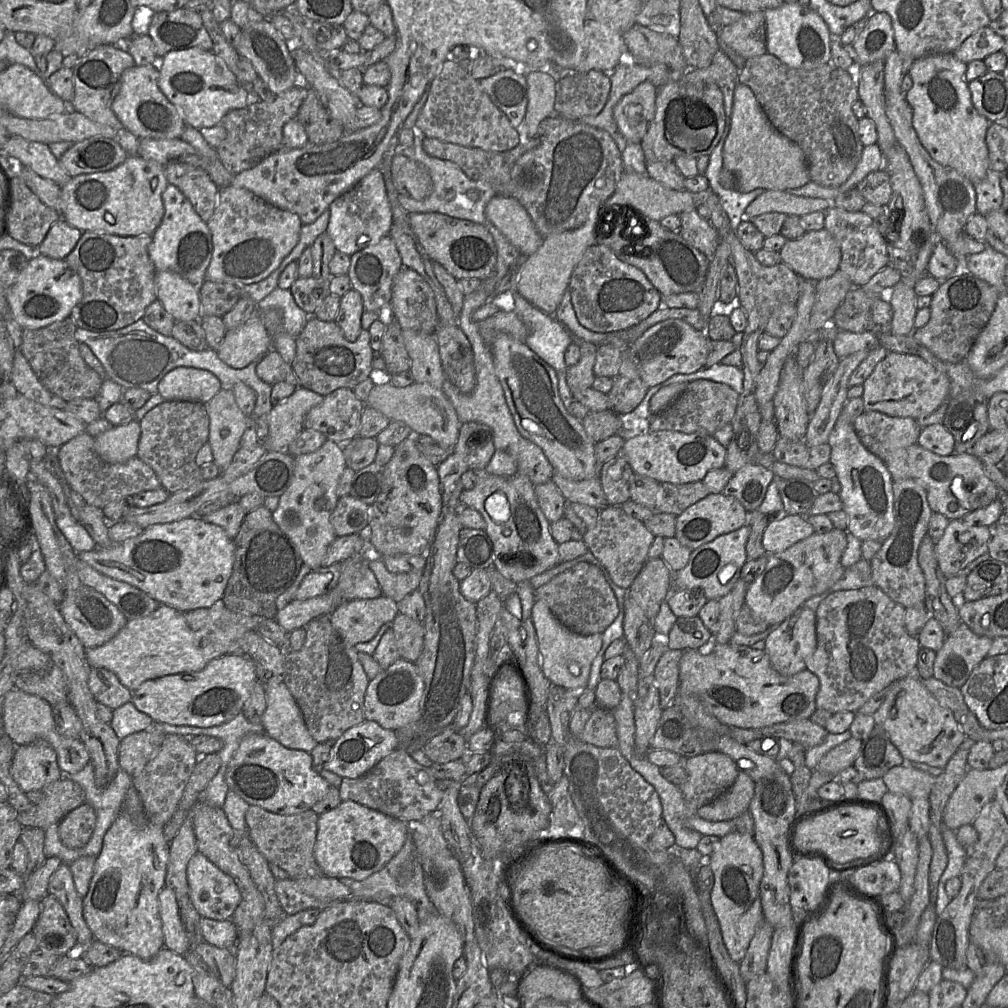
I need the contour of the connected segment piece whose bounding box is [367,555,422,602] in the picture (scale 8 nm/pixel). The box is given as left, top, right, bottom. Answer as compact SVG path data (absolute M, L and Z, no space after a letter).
M374 555L368 557L367 564L376 576L382 594L394 602L401 601L407 594L418 589L422 572L392 573L386 568L381 557Z

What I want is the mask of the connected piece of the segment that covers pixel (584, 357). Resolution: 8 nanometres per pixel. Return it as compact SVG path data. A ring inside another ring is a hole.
M573 338L573 342L580 345L581 357L578 363L565 370L566 380L572 395L581 390L591 388L595 379L593 367L596 360L597 348L595 344L586 341L578 341Z

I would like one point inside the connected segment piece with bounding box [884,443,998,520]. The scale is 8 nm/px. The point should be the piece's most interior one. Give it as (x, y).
(956, 485)

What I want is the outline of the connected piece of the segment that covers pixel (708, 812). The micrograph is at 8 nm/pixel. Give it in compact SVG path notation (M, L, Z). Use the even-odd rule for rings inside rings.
M740 771L732 786L710 803L698 808L697 814L702 819L713 822L735 819L749 810L754 789L755 781Z

